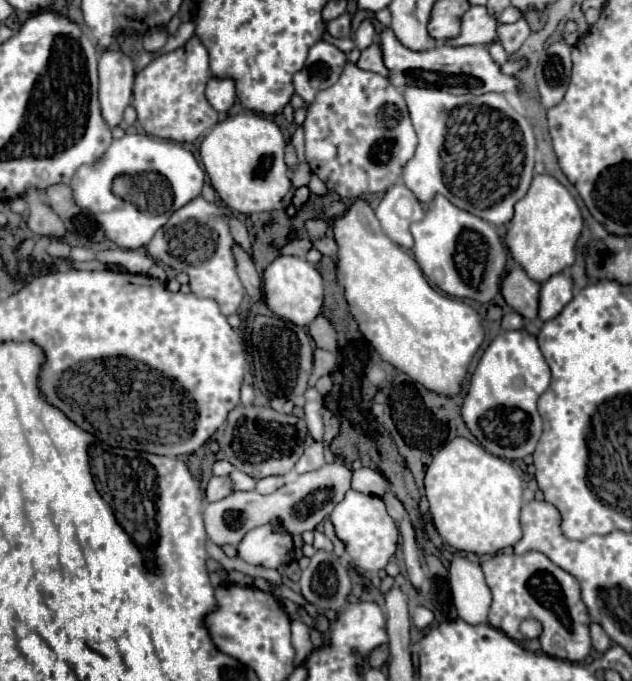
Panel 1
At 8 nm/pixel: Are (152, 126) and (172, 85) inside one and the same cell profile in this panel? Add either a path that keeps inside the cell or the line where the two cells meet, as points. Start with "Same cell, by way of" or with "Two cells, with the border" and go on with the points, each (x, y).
Same cell, by way of (171, 109)

